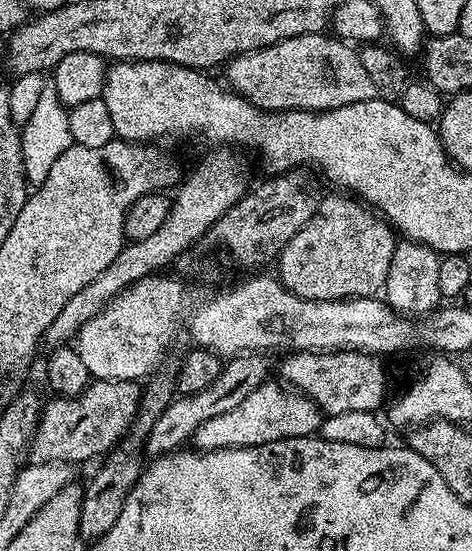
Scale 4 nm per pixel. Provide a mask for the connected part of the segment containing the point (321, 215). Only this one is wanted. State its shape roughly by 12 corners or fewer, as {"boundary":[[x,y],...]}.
{"boundary":[[345,193],[279,252],[281,283],[314,303],[376,296],[394,230]]}

